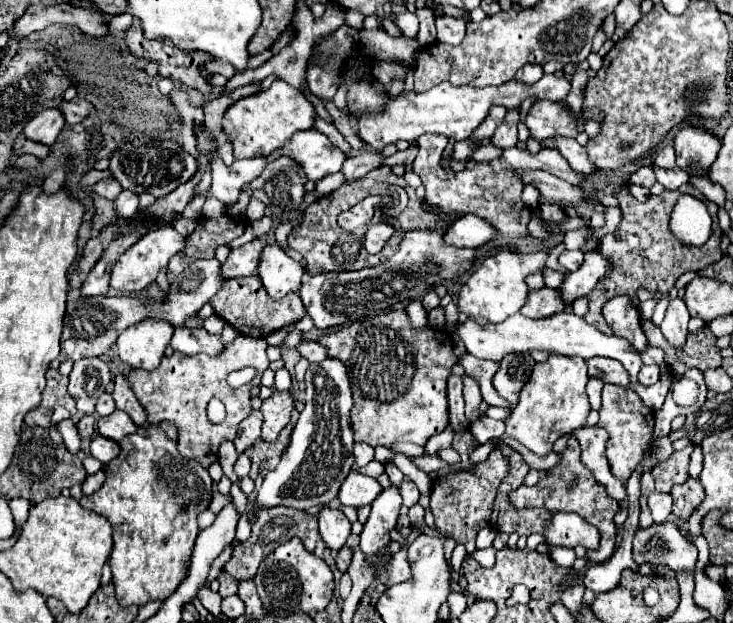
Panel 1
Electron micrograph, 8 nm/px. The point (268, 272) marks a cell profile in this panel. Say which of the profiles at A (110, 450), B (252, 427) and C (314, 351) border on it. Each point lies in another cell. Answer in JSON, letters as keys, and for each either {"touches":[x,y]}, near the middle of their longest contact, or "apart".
{"A":"apart","B":"apart","C":"apart"}

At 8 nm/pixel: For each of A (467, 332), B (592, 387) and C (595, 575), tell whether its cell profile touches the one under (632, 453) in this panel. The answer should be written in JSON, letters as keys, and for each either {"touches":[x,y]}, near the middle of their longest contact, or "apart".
{"A":{"touches":[641,399]},"B":{"touches":[601,397]},"C":{"touches":[632,474]}}

